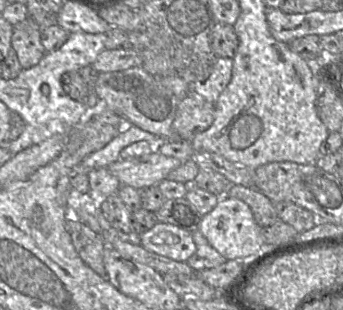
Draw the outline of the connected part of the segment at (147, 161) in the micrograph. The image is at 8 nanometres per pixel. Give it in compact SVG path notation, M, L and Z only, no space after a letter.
M155 149L152 153L130 159L119 159L107 169L121 185L131 186L139 191L157 186L167 179L183 161L165 156Z

